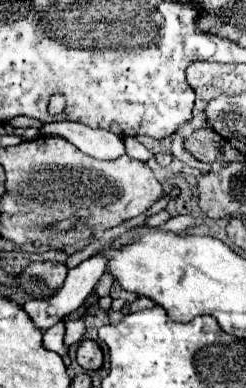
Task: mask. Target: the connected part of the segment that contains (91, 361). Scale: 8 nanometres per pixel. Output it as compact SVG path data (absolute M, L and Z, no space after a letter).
M83 340L77 350L77 362L83 370L97 370L103 364L103 352L95 342Z

